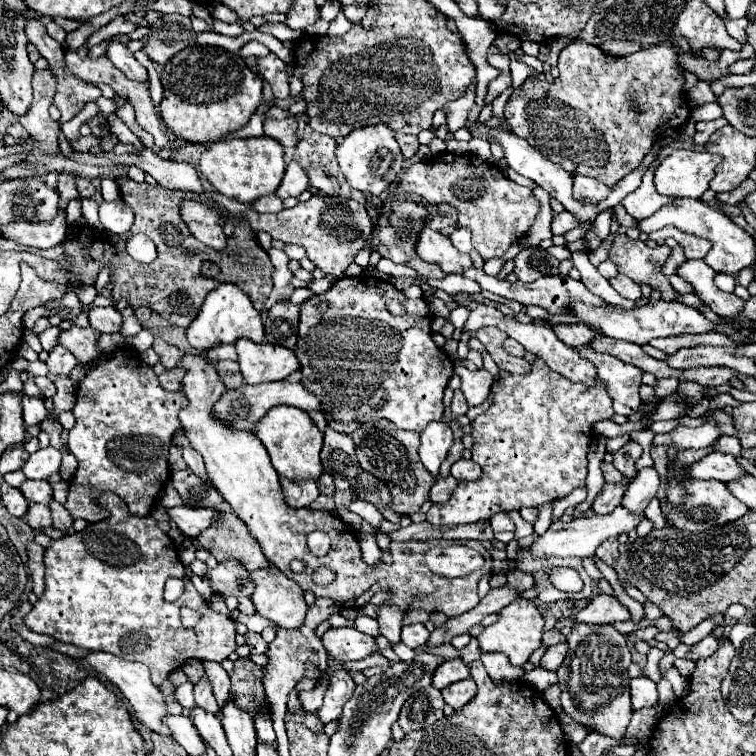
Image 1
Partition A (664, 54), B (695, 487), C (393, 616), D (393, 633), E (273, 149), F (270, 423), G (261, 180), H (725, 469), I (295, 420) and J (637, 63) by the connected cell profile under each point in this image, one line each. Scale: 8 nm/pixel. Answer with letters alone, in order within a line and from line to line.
A J
B
C D
E G
F I
H

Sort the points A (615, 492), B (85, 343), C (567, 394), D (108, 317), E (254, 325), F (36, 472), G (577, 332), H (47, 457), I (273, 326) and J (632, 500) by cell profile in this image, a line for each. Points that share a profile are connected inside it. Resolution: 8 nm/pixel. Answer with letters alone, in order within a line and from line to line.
A
B
C
D
E
F H
G
I
J

